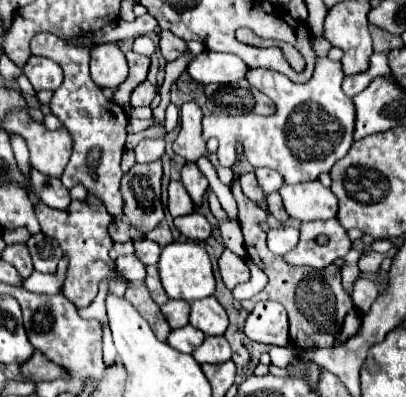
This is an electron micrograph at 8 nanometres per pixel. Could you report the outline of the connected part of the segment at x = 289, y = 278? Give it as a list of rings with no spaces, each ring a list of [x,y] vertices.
[[[237,179],[231,185],[231,193],[233,193],[235,201],[237,201],[239,225],[241,225],[243,235],[245,235],[247,255],[269,277],[267,287],[257,297],[242,301],[242,307],[245,307],[247,311],[253,311],[253,307],[255,307],[257,301],[277,301],[277,303],[281,303],[287,309],[287,315],[289,315],[289,339],[293,341],[295,347],[299,347],[299,349],[331,347],[333,341],[335,341],[335,335],[341,333],[345,315],[353,309],[353,303],[351,303],[349,295],[343,291],[339,269],[335,265],[329,265],[327,269],[315,273],[313,269],[307,269],[307,267],[291,267],[291,265],[287,265],[283,261],[283,257],[273,255],[267,249],[265,231],[259,227],[259,223],[267,217],[267,211],[261,209],[261,207],[257,207],[253,201],[249,201],[243,195],[243,191],[239,189]]]

